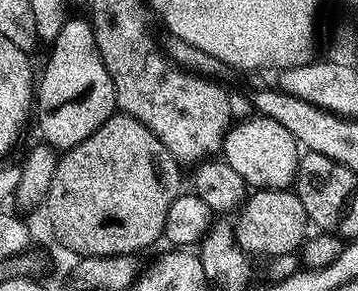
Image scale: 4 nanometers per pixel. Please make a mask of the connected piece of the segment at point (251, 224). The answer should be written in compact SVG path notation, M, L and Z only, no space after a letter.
M262 188L254 191L241 206L237 218L235 229L238 244L243 251L254 257L272 258L296 253L311 232L309 215L307 210L303 210L303 202L299 202L296 191L284 188Z

